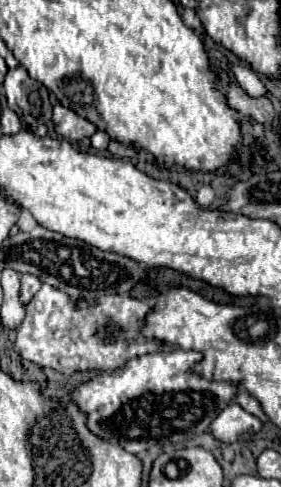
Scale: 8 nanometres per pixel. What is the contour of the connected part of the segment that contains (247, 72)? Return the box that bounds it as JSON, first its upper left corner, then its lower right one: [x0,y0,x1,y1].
[233,64,265,96]

